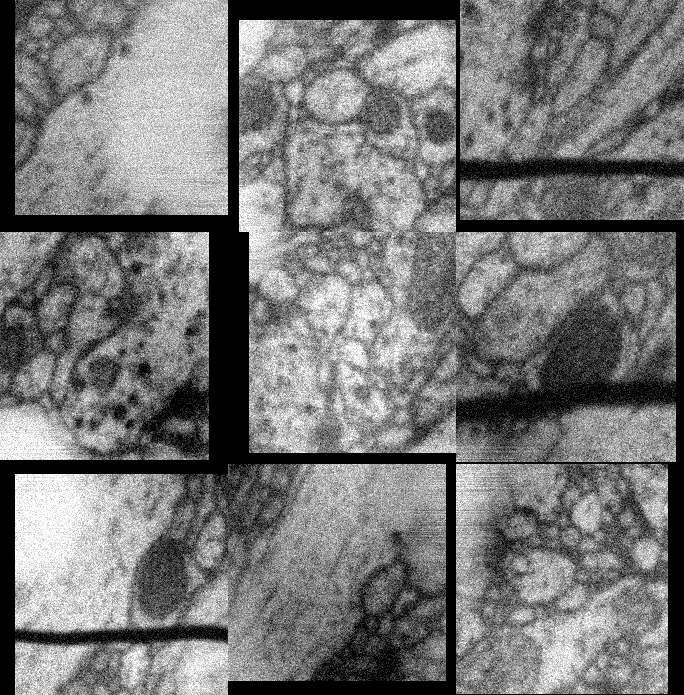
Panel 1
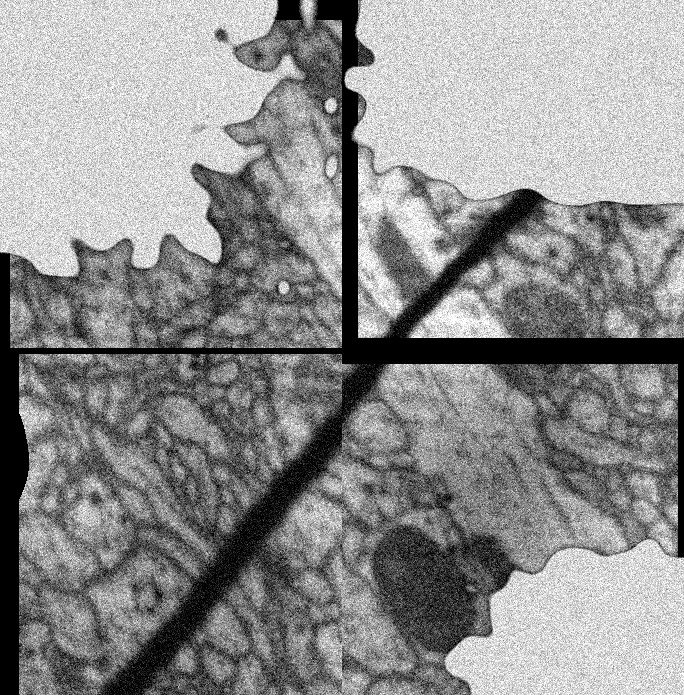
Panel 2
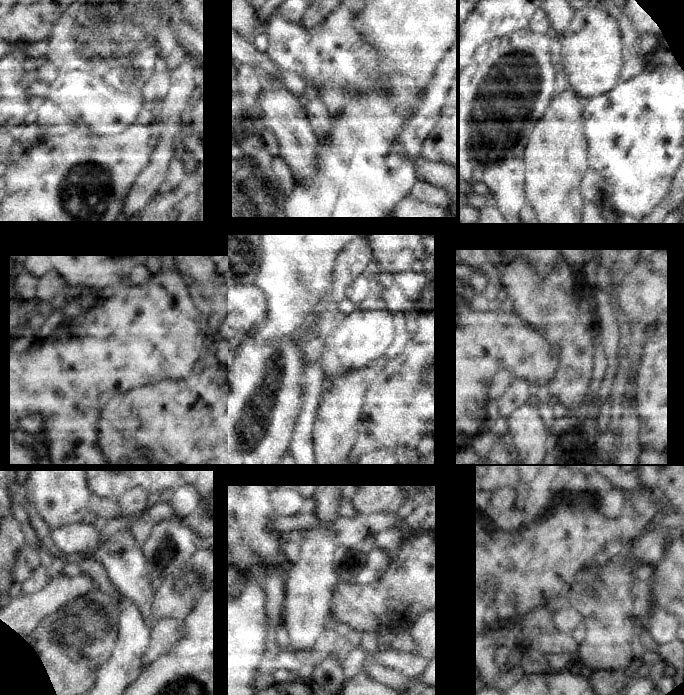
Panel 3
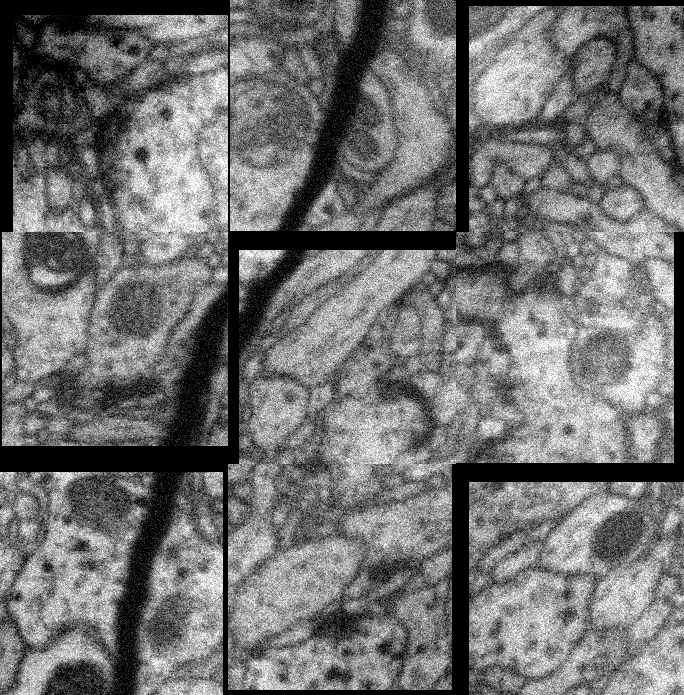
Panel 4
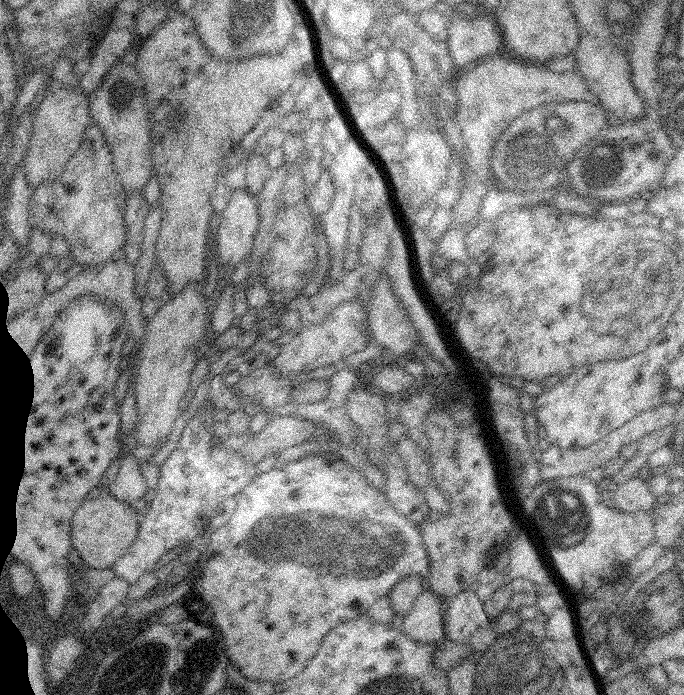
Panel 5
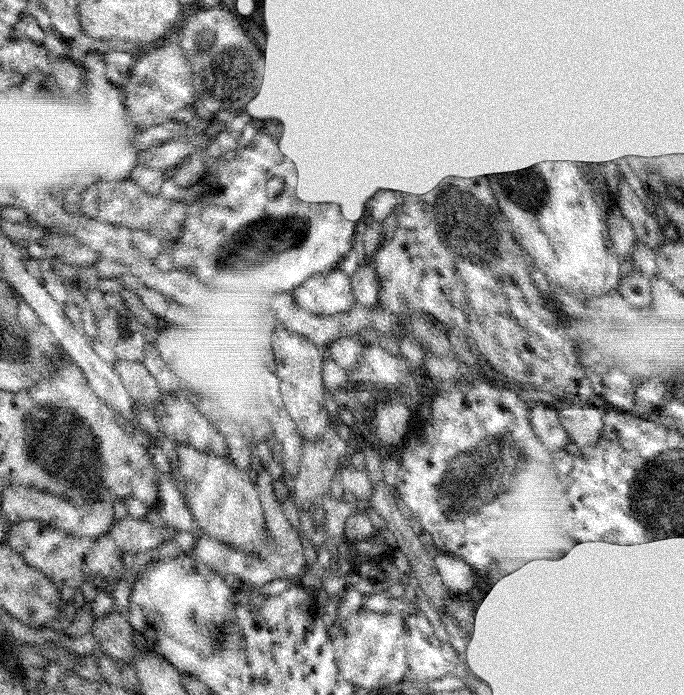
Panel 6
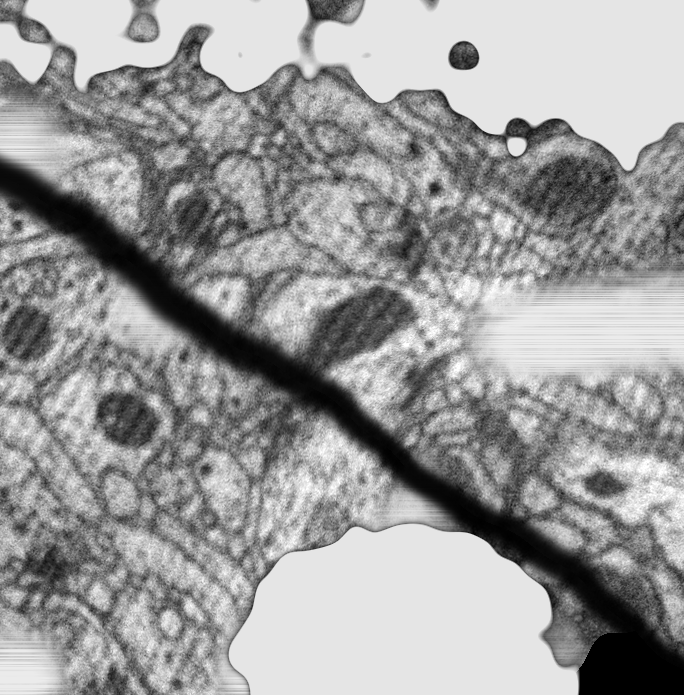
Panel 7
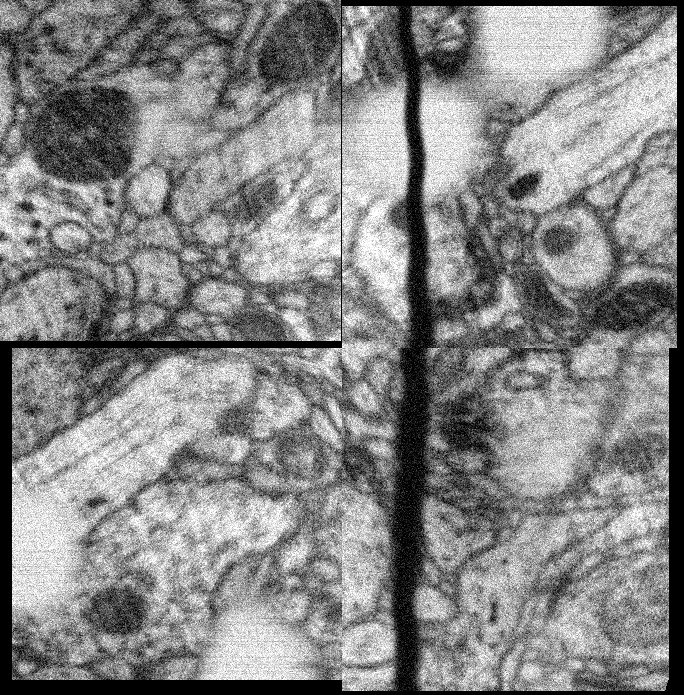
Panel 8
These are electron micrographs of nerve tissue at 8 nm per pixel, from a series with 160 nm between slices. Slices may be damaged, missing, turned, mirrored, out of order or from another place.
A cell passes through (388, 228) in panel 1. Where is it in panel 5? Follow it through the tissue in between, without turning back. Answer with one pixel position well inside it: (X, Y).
(561, 626)

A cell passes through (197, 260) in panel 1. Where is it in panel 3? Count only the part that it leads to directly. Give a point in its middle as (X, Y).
(136, 335)

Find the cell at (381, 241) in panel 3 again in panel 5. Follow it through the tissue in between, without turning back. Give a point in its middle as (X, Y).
(270, 391)

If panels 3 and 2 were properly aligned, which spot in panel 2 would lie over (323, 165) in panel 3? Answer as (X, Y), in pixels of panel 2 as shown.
(500, 420)

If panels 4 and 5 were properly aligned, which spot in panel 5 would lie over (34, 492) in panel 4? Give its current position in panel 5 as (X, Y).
(408, 601)

